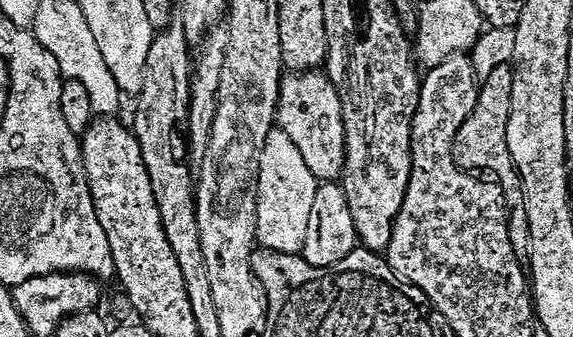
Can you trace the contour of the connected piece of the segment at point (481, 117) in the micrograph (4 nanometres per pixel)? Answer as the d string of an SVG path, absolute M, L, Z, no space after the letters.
M510 64L502 65L498 70L493 71L486 80L481 81L478 90L478 101L472 110L472 114L460 126L460 134L456 134L454 143L454 161L463 170L478 170L474 168L487 168L491 177L497 178L503 189L517 189L520 184L520 177L517 168L514 167L514 159L508 150L508 122L512 114L512 90L514 89L514 70Z

